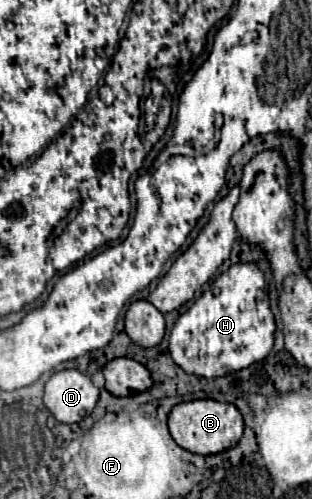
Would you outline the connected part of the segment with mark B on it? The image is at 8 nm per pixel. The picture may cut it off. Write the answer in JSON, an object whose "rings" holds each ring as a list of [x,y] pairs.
{"rings":[[[212,399],[202,401],[190,401],[190,403],[178,403],[172,407],[168,415],[168,429],[172,439],[186,451],[196,455],[216,455],[230,447],[234,447],[244,429],[244,421],[240,411],[230,403],[218,403]]]}

